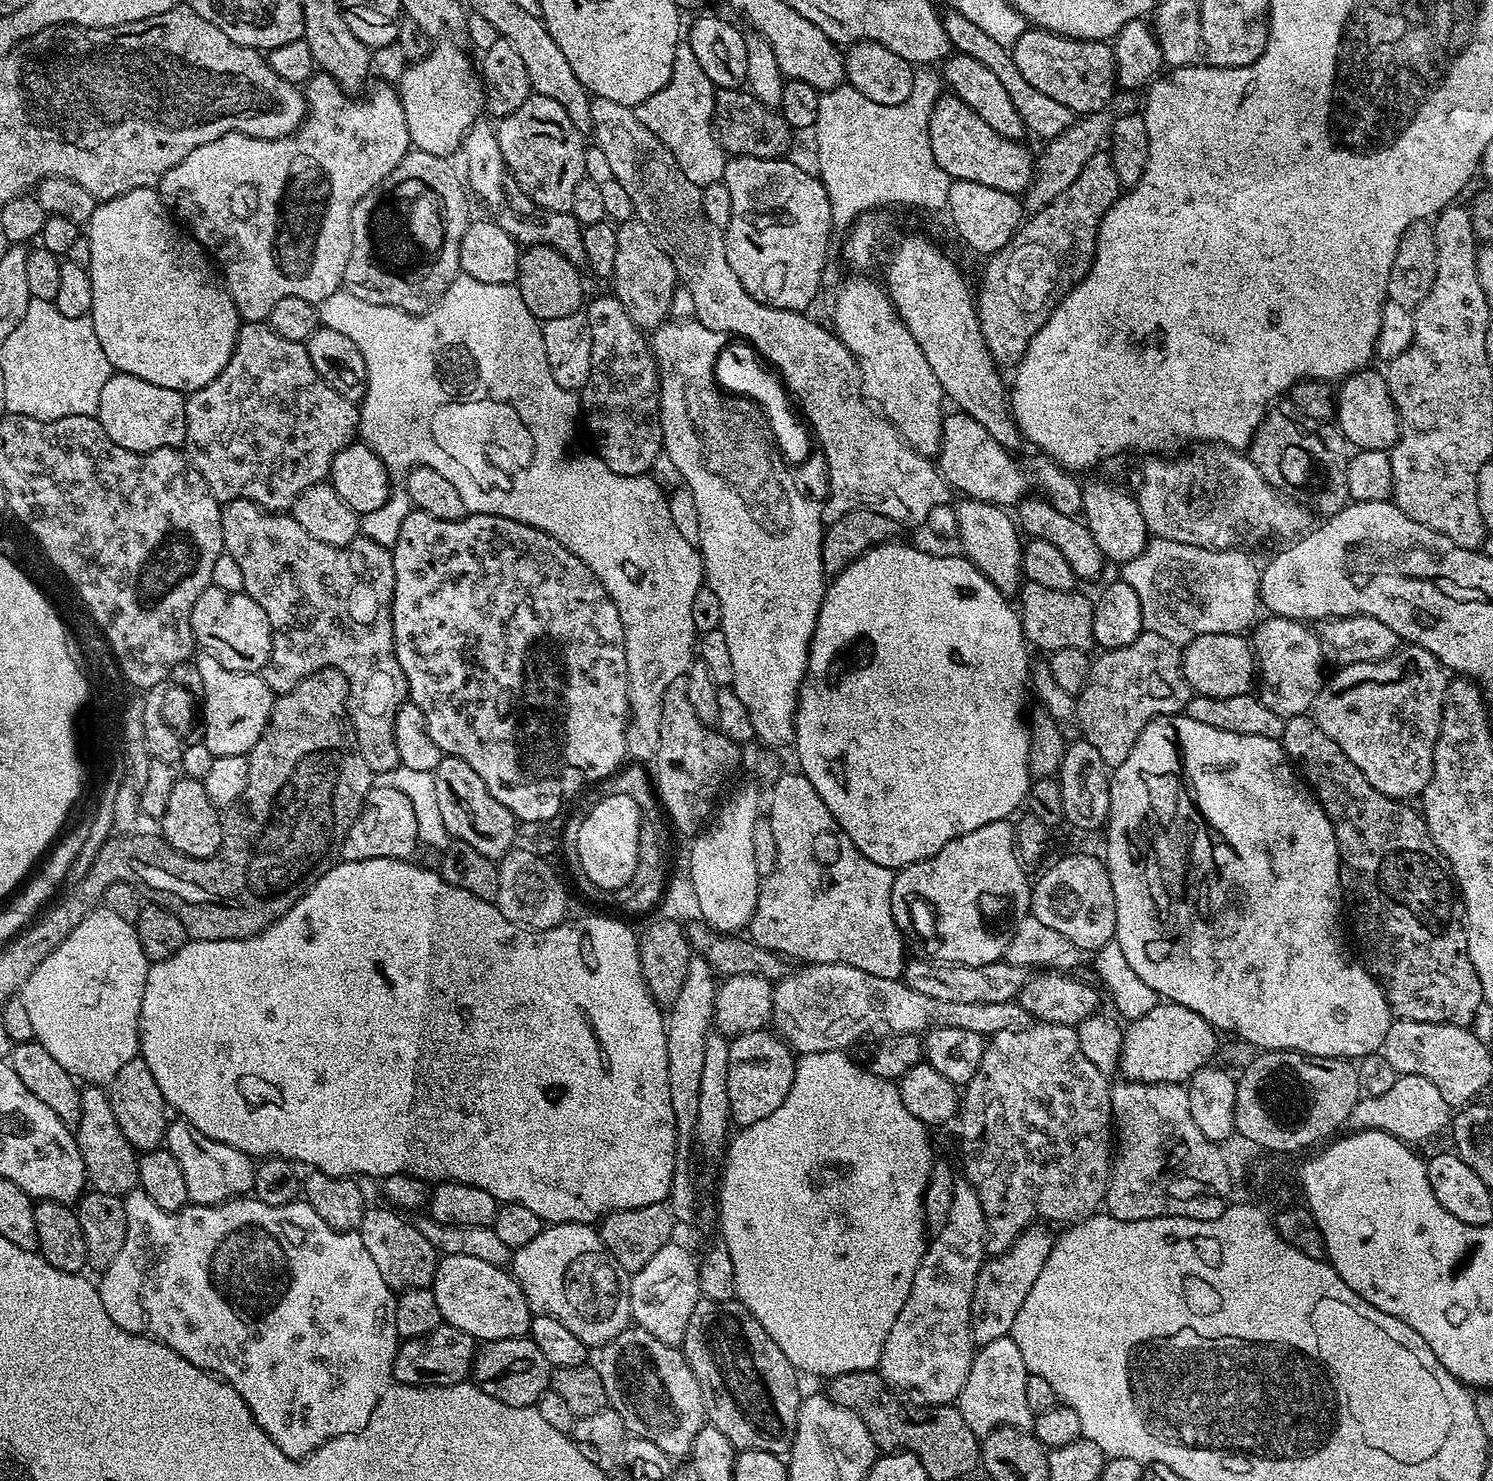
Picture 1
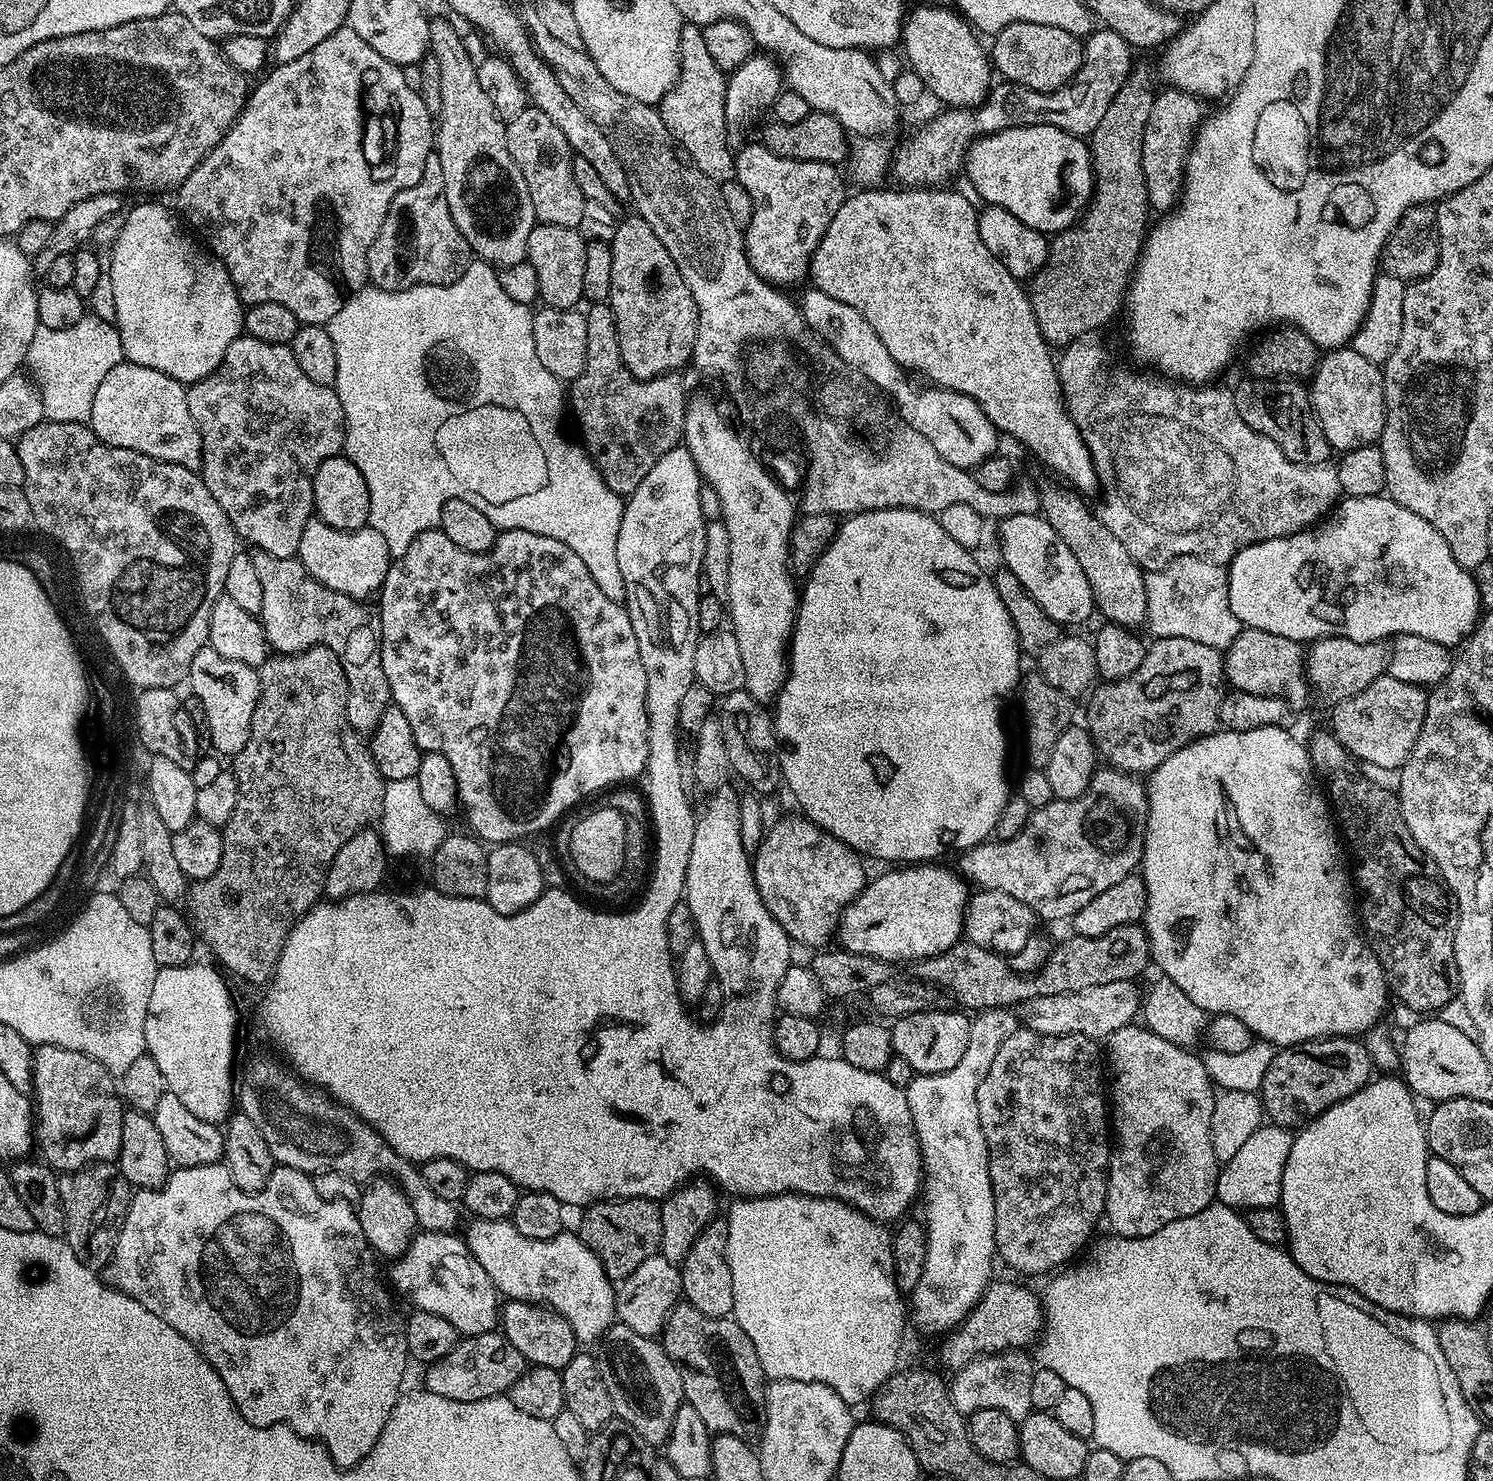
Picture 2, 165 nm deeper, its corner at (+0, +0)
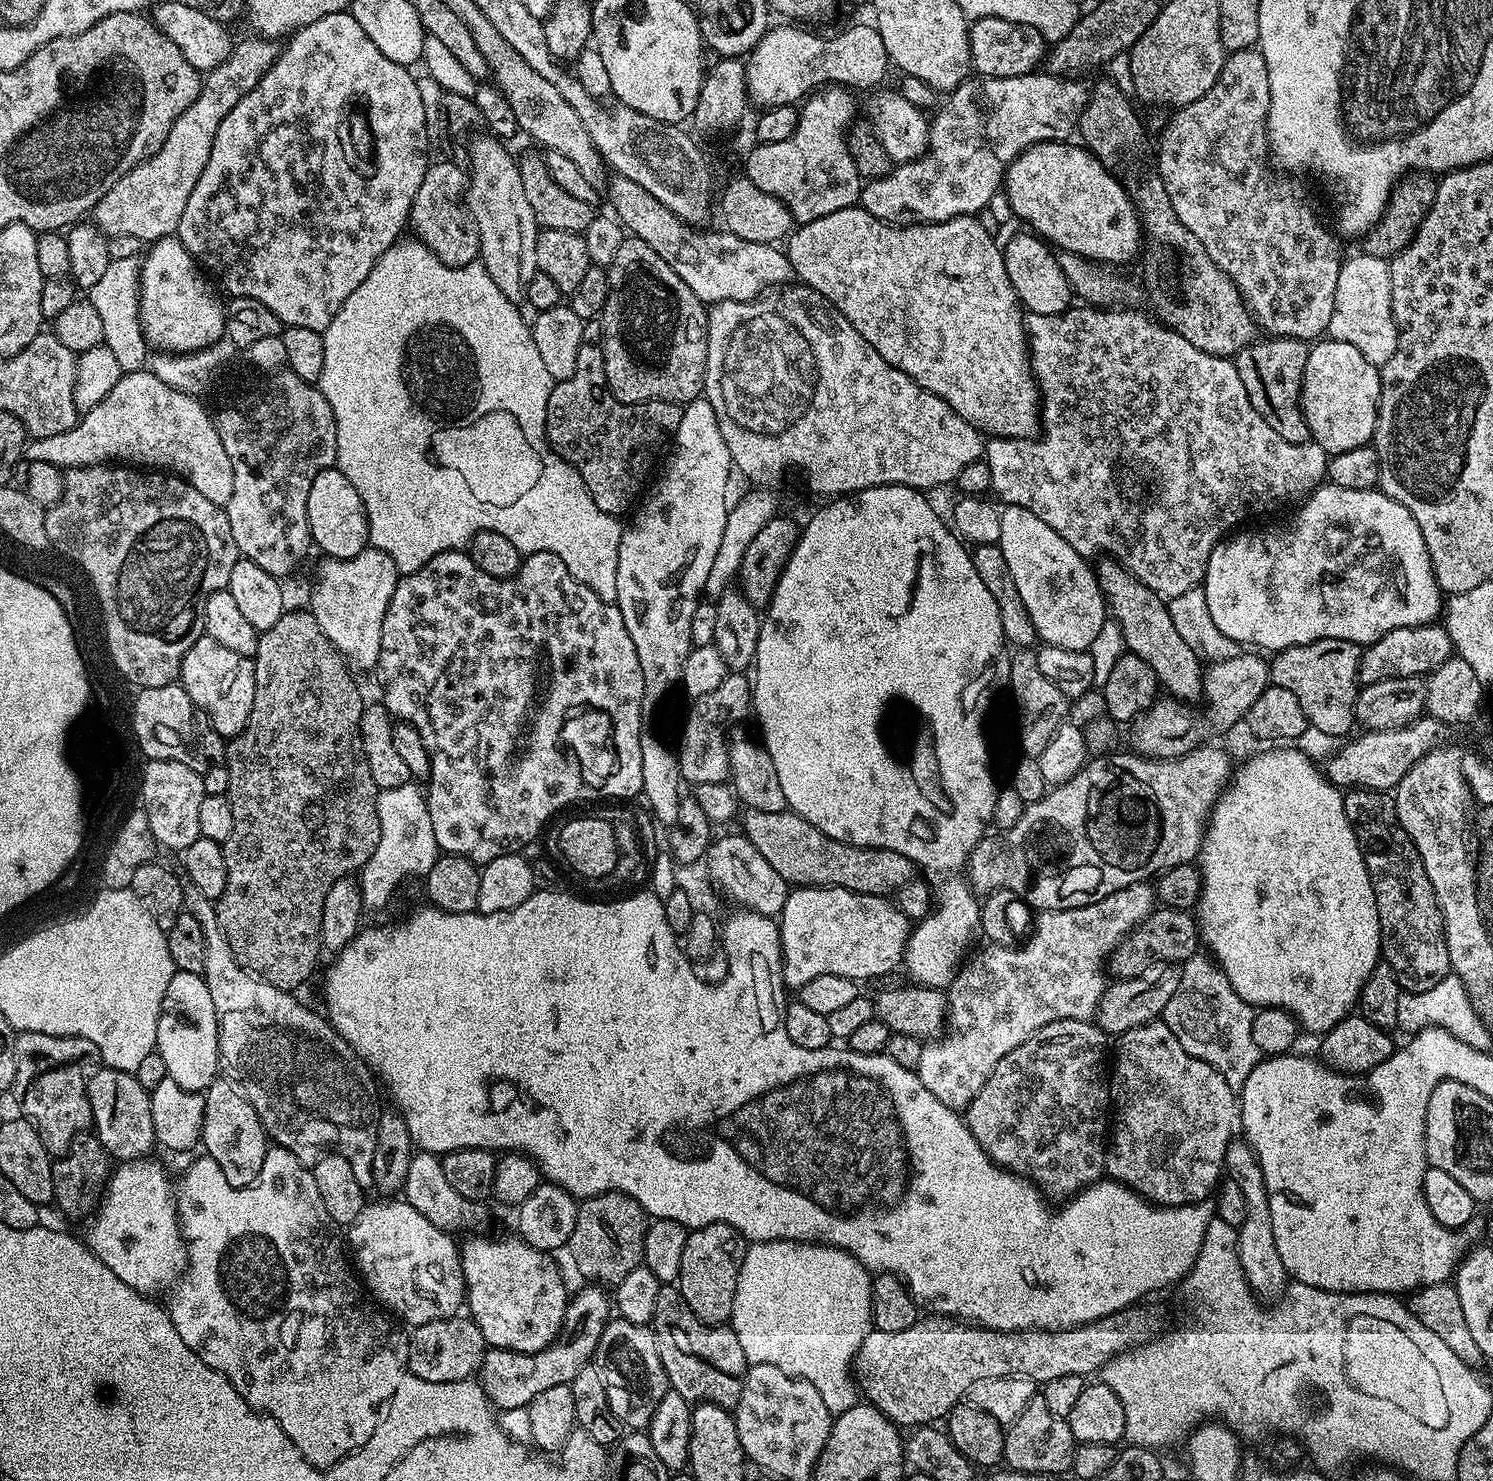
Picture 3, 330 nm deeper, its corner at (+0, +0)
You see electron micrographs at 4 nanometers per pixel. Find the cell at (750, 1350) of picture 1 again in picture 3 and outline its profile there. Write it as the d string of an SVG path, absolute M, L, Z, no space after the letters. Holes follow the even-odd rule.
M676 1284L660 1285L650 1327L656 1335L658 1354L671 1391L682 1394L690 1402L705 1400L720 1408L735 1409L750 1365L731 1327L702 1323L694 1310L686 1306L686 1298L682 1298Z

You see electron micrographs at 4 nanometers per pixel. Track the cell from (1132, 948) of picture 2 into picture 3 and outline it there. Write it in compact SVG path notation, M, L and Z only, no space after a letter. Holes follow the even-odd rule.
M1157 907L1141 924L1133 928L1124 941L1113 951L1110 957L1110 972L1113 977L1127 978L1136 976L1155 964L1181 965L1190 957L1197 955L1202 937L1197 921L1191 911L1183 908Z

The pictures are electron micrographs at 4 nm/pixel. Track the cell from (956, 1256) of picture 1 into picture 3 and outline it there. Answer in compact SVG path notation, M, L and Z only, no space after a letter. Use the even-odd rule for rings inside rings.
M1151 883L1131 884L1090 906L1040 912L1030 935L1019 946L984 946L946 989L946 1027L939 1038L924 1044L922 1059L914 1070L922 1086L938 1102L967 1109L994 1066L1014 1046L1022 1046L1050 1022L1095 1017L1106 987L1106 961L1157 904Z

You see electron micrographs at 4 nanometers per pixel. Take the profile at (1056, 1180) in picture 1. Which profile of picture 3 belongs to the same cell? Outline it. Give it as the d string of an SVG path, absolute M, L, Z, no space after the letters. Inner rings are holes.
M1059 1020L1042 1026L994 1066L966 1109L966 1123L999 1168L1031 1180L1052 1202L1063 1202L1105 1175L1104 1153L1110 1109L1110 1040L1088 1020Z

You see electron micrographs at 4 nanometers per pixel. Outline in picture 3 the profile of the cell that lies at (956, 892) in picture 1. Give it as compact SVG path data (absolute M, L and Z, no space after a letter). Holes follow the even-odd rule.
M796 886L789 891L784 909L778 913L778 927L780 929L780 949L784 955L784 983L789 989L799 990L804 988L812 979L818 978L818 974L838 974L842 978L850 978L857 982L872 980L875 976L884 976L895 968L901 967L904 958L904 947L908 945L910 921L907 916L900 913L899 908L891 899L884 896L871 896L861 892L851 892L845 888L826 888L823 886Z

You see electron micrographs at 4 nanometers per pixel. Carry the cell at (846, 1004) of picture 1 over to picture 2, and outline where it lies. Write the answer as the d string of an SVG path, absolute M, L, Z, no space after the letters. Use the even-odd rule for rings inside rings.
M1130 980L1122 982L1106 982L1106 986L1090 986L1090 990L1078 990L1053 996L1030 998L1019 1005L1018 1012L1026 1023L1027 1031L1037 1032L1043 1036L1065 1036L1066 1034L1082 1034L1091 1040L1100 1042L1114 1034L1114 1030L1122 1030L1122 1026L1133 1023L1142 1012L1142 992Z

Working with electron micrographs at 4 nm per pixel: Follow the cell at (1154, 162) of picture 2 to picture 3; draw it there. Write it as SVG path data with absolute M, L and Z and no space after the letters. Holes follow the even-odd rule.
M1255 47L1243 48L1241 52L1233 52L1224 61L1222 74L1202 98L1191 100L1189 104L1177 107L1176 112L1168 120L1168 125L1164 128L1164 133L1160 136L1160 153L1156 156L1156 168L1160 180L1164 184L1166 194L1170 198L1170 206L1174 206L1174 214L1178 214L1178 222L1202 242L1206 254L1230 278L1238 290L1240 297L1244 299L1244 305L1251 312L1253 320L1265 333L1273 337L1290 336L1293 340L1303 340L1305 342L1315 342L1325 335L1330 326L1330 314L1334 314L1334 290L1338 286L1338 274L1340 265L1346 259L1346 252L1340 249L1339 235L1332 236L1332 232L1316 217L1314 209L1308 205L1308 192L1299 184L1299 179L1279 180L1274 173L1268 172L1269 161L1266 159L1266 133L1268 131L1268 111L1270 110L1270 78L1266 70L1266 62L1262 54Z

